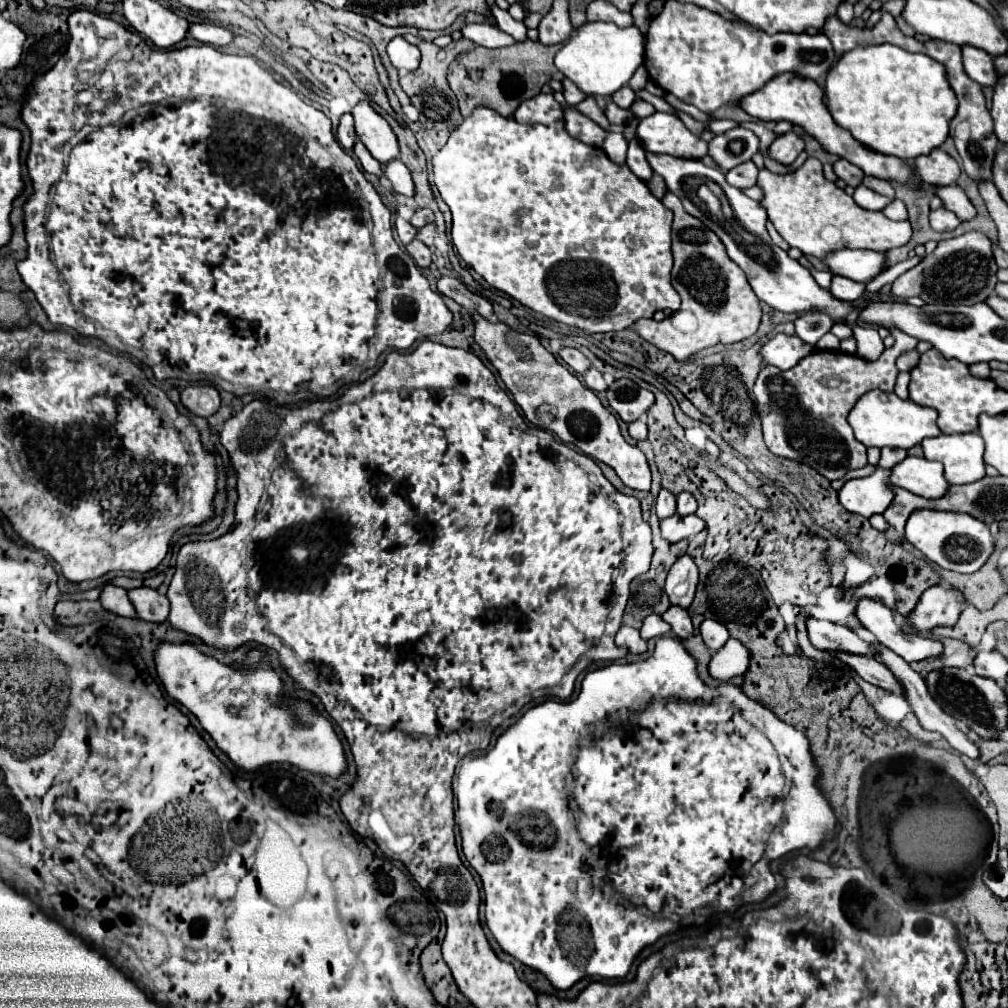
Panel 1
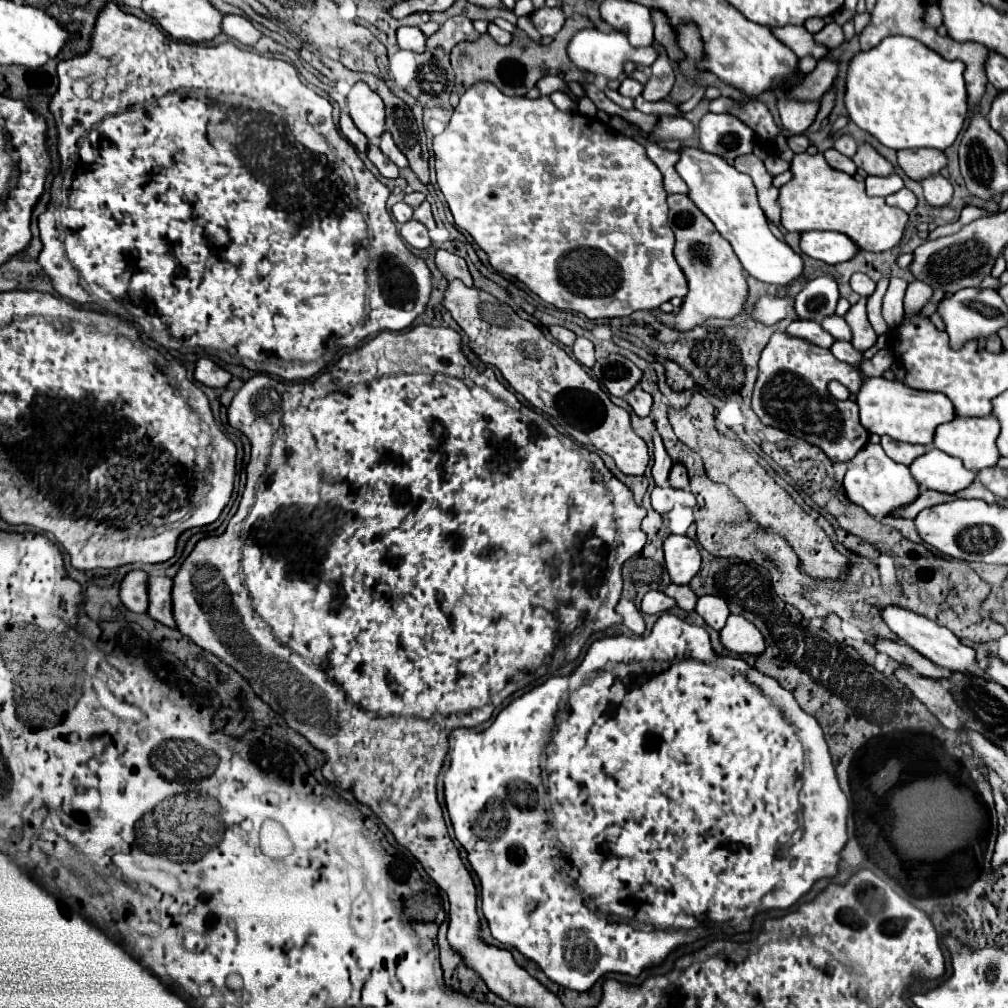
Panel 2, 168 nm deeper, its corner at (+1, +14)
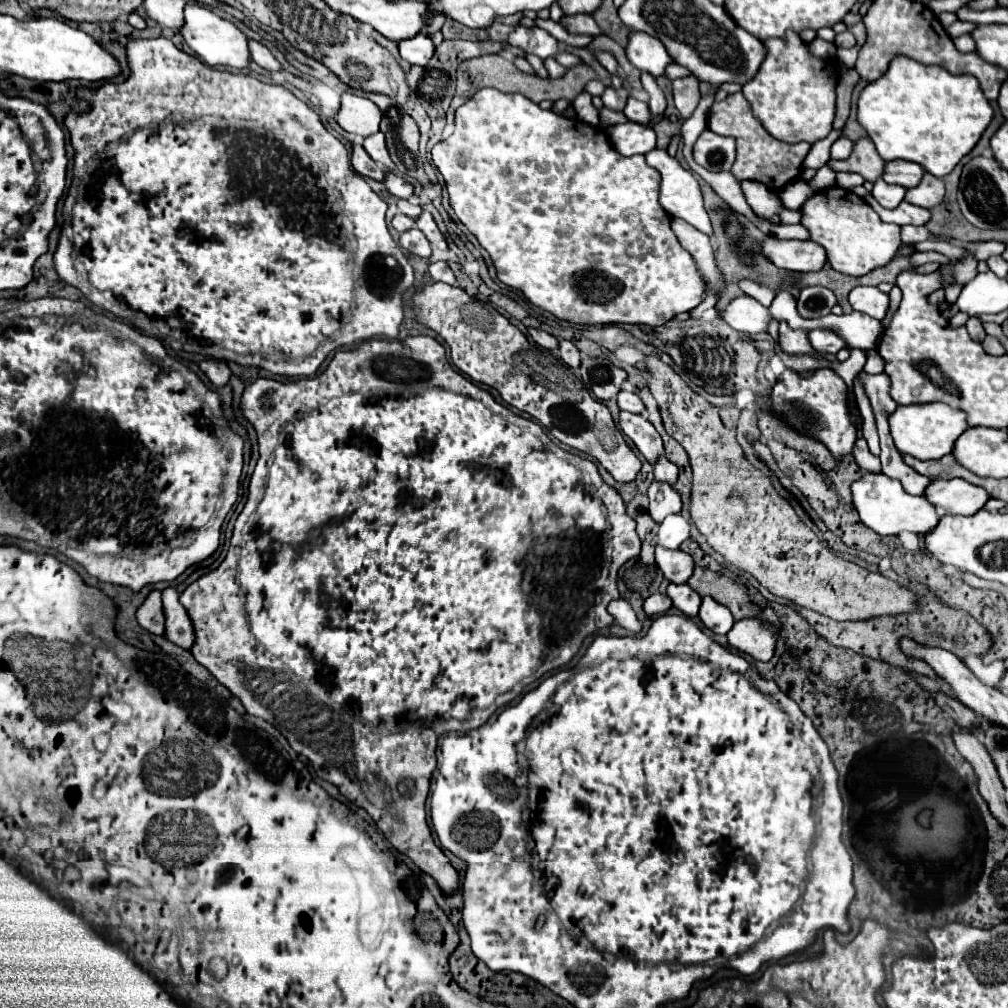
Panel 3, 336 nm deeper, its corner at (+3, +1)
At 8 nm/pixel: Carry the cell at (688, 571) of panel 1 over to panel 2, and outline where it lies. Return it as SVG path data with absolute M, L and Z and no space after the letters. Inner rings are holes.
M669 535L663 541L665 551L665 567L669 577L677 585L687 585L701 565L701 553L697 543L685 535Z

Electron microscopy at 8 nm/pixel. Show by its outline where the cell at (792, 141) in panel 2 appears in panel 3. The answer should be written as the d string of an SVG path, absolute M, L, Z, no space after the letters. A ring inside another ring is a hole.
M861 138L855 148L853 154L847 160L829 160L827 166L833 172L857 172L861 174L867 182L875 182L883 176L885 170L885 160L877 154L873 142L869 138Z

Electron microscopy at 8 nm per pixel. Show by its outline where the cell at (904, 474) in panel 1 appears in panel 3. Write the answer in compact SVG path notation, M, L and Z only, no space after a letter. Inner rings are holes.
M951 478L951 480L931 480L925 488L925 498L933 506L941 506L951 514L975 514L983 508L983 504L989 500L989 494L985 494L983 488L969 484L963 478Z

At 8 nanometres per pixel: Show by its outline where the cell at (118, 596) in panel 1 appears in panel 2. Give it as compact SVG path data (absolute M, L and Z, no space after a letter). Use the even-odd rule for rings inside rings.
M131 571L121 583L121 601L133 613L147 613L149 607L149 575L145 571Z

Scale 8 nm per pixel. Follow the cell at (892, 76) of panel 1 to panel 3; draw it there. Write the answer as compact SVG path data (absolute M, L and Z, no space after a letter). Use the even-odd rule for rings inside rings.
M895 56L887 68L887 74L883 74L879 80L869 82L861 92L857 100L857 120L867 130L867 136L873 140L879 156L889 160L909 160L921 164L929 174L943 178L947 176L957 162L971 152L971 148L981 138L983 130L993 118L993 110L983 96L977 80L973 76L953 76L947 70L939 66L925 66L909 56Z

